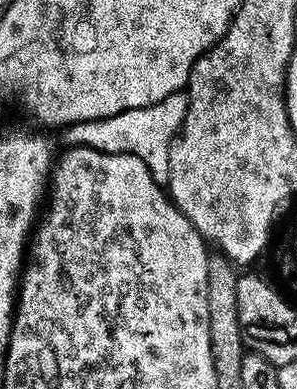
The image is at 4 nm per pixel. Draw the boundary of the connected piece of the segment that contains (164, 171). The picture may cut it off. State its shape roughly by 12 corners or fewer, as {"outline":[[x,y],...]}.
{"outline":[[187,94],[63,128],[68,147],[146,161],[168,182]]}

